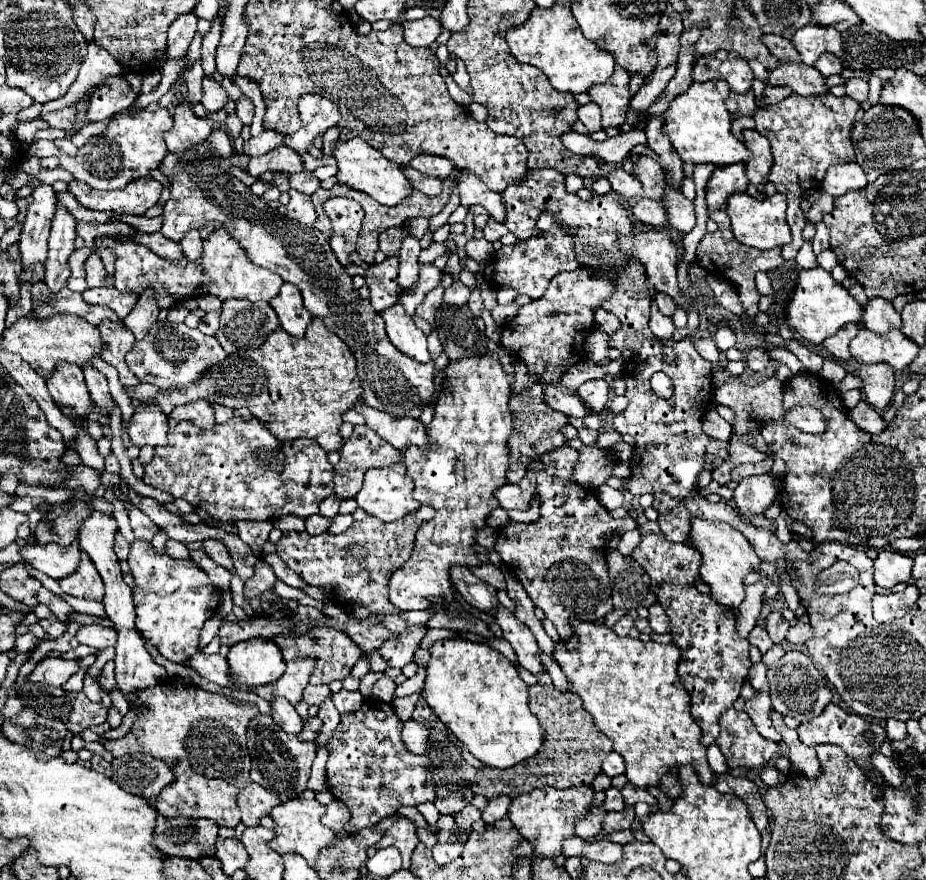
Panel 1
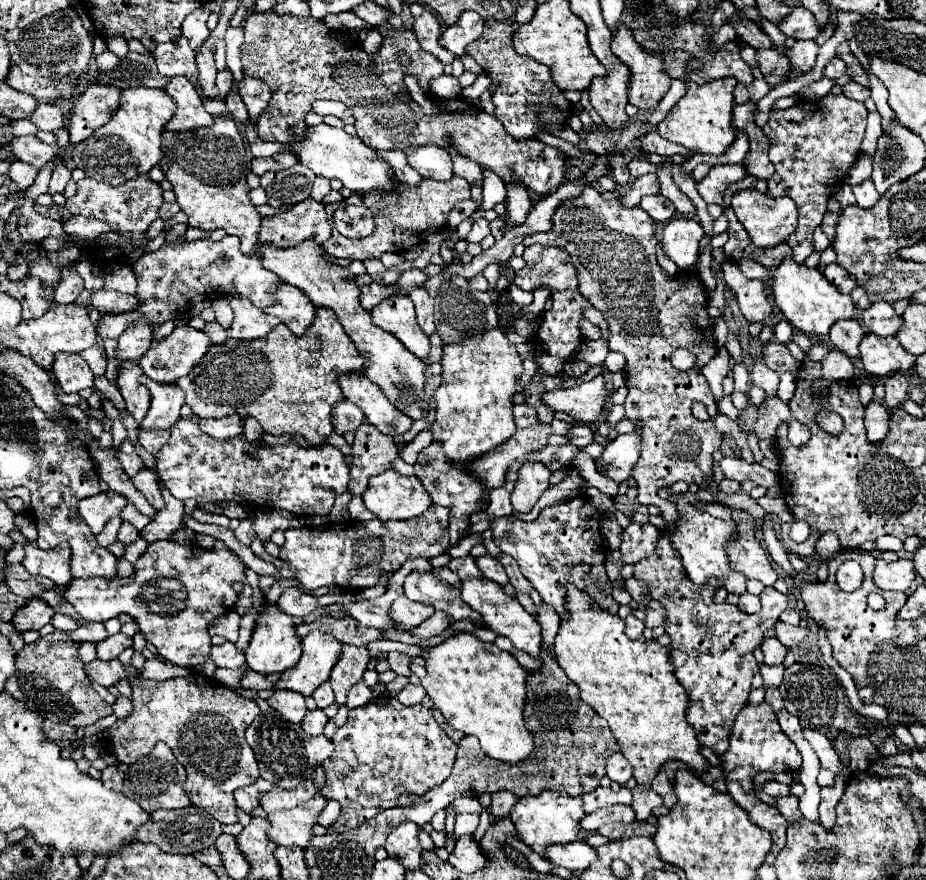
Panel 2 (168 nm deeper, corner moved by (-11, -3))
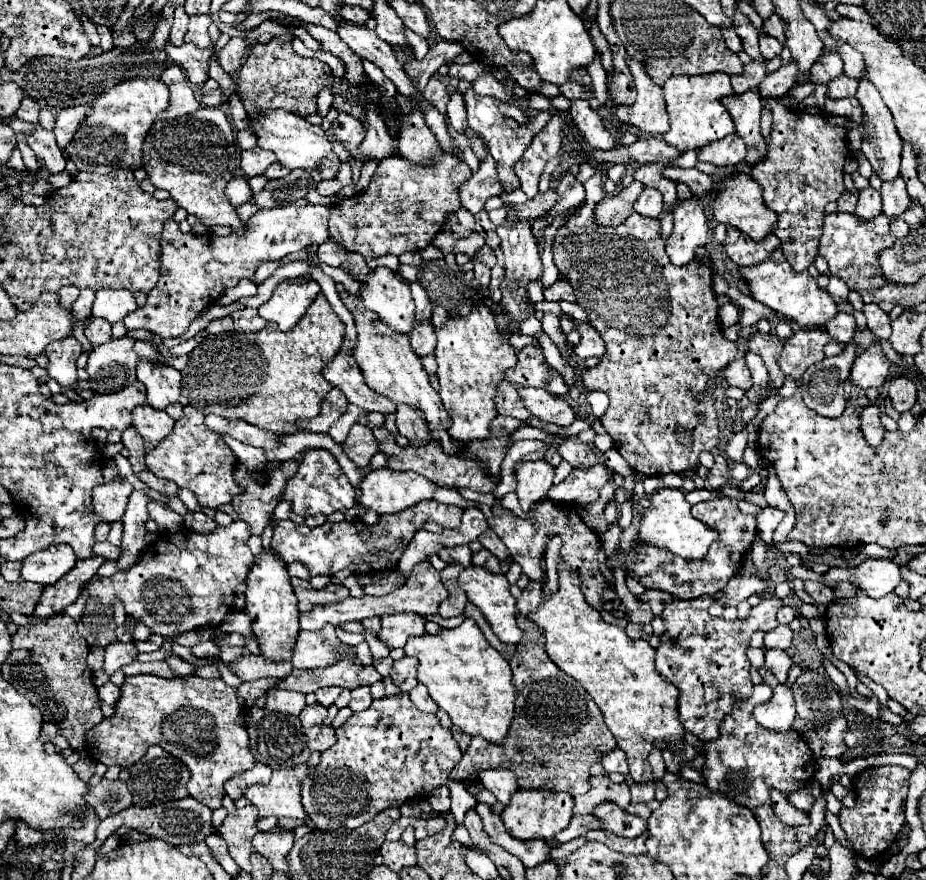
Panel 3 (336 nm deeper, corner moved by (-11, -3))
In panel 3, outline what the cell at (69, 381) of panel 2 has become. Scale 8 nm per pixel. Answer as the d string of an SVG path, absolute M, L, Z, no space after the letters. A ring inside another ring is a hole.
M67 336L65 340L55 340L45 348L45 354L49 358L47 374L61 386L75 386L77 384L77 356L83 352L81 344L75 336Z

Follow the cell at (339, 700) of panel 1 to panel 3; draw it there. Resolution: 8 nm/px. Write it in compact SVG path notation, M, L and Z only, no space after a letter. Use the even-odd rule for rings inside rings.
M359 686L355 690L351 690L351 702L349 702L349 708L353 712L361 712L365 708L369 708L369 704L373 702L371 694L369 694L369 686Z

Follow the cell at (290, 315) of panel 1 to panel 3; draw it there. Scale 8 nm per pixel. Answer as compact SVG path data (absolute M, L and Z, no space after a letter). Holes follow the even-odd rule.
M285 280L275 288L273 296L259 306L259 316L267 322L275 322L281 332L289 332L317 298L317 294L319 284L315 280Z

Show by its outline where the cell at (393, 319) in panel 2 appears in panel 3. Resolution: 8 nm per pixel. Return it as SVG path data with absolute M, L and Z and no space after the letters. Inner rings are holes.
M375 268L361 282L359 290L365 308L379 314L379 318L395 330L409 334L415 322L415 302L409 284L389 268Z

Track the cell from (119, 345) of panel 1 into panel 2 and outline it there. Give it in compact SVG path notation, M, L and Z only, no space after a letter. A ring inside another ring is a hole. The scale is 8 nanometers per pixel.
M129 362L129 364L121 364L119 380L117 380L117 388L125 400L125 406L135 416L137 422L143 420L143 416L147 414L149 404L151 404L149 390L139 382L141 376L143 376L143 372L141 372L139 364Z

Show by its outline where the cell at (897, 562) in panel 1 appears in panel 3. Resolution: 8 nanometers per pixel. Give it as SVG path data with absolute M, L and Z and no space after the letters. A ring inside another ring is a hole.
M867 558L855 568L831 568L829 572L823 574L822 584L826 582L855 582L861 590L865 590L871 598L881 598L889 592L895 590L895 586L901 582L899 566L891 560L877 560L877 558Z

